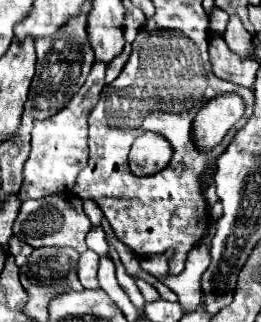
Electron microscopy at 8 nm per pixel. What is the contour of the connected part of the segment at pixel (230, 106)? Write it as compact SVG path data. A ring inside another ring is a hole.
M237 94L215 96L193 120L193 138L199 152L209 154L245 114L245 104Z

